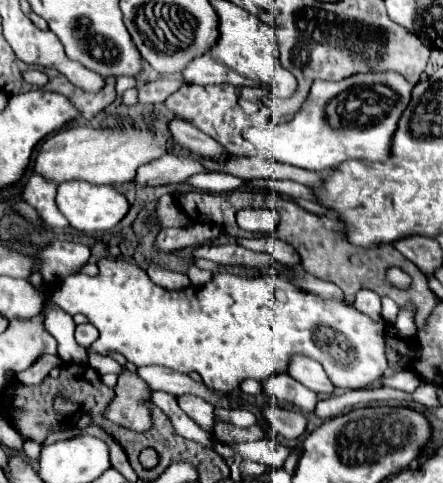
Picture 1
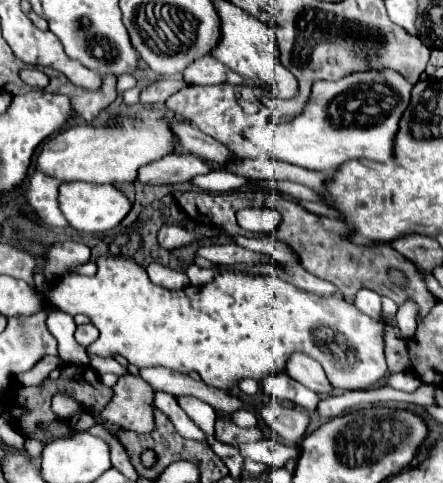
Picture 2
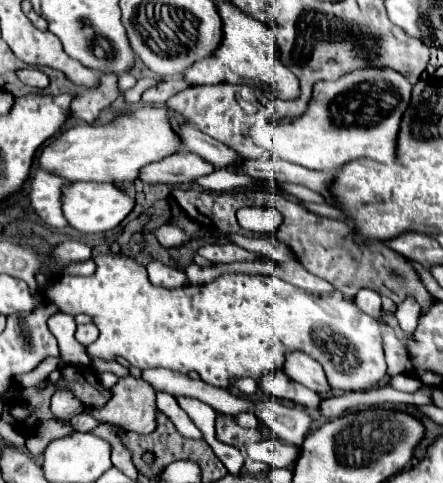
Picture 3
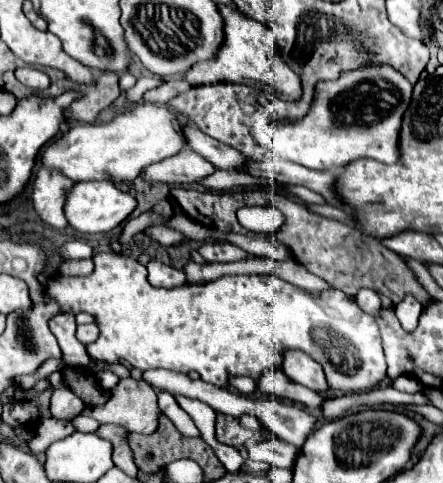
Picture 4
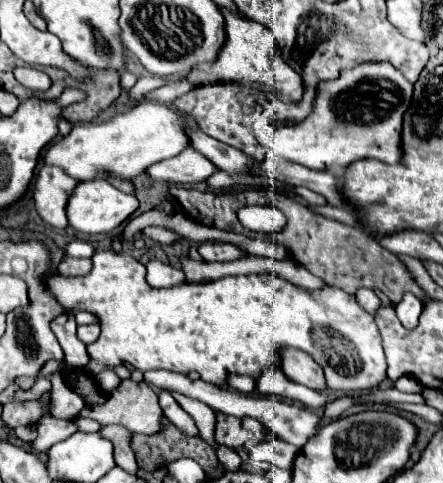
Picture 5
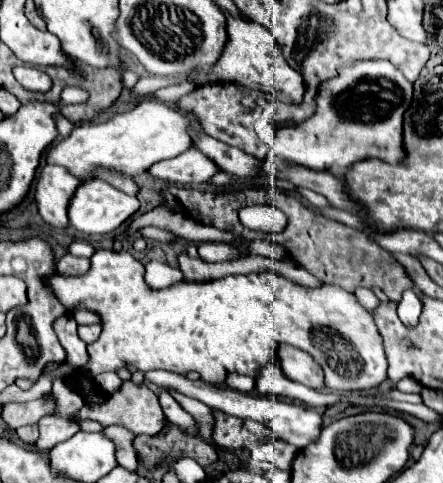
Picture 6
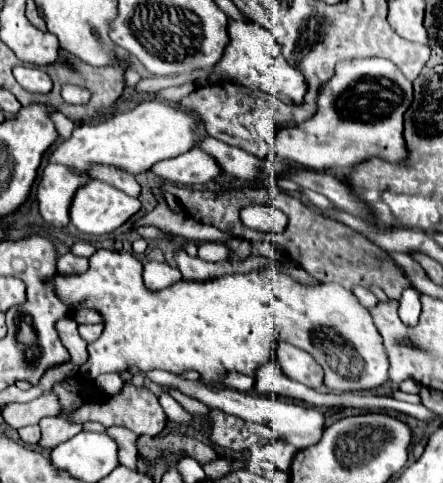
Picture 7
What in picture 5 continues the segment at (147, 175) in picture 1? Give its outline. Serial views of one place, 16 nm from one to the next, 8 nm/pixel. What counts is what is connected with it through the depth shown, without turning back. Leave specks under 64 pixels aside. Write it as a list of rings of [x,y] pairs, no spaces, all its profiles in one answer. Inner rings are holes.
[[[188,148],[180,152],[180,156],[162,160],[160,164],[152,164],[146,172],[154,180],[164,180],[168,184],[198,184],[208,180],[218,168],[202,156],[198,150]]]

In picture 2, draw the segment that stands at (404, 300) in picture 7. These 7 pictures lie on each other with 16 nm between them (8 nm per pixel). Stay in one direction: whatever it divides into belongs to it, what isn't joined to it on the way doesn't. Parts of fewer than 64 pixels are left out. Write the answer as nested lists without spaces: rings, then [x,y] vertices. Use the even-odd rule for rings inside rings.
[[[406,300],[404,304],[398,306],[396,320],[398,320],[400,330],[406,336],[412,336],[416,332],[416,318],[418,318],[418,304],[414,300]]]

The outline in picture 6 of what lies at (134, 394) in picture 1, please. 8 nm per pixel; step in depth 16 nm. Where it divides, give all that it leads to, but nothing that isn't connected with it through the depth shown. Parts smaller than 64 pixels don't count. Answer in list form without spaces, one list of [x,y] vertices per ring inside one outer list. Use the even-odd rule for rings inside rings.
[[[126,380],[122,384],[122,388],[110,396],[110,400],[106,400],[104,404],[84,404],[82,410],[76,412],[76,416],[70,418],[72,422],[82,422],[82,420],[98,420],[102,426],[112,426],[112,424],[122,424],[132,432],[140,432],[140,434],[160,434],[164,428],[164,412],[162,406],[158,404],[156,394],[148,388],[148,386],[136,386],[134,382]]]

